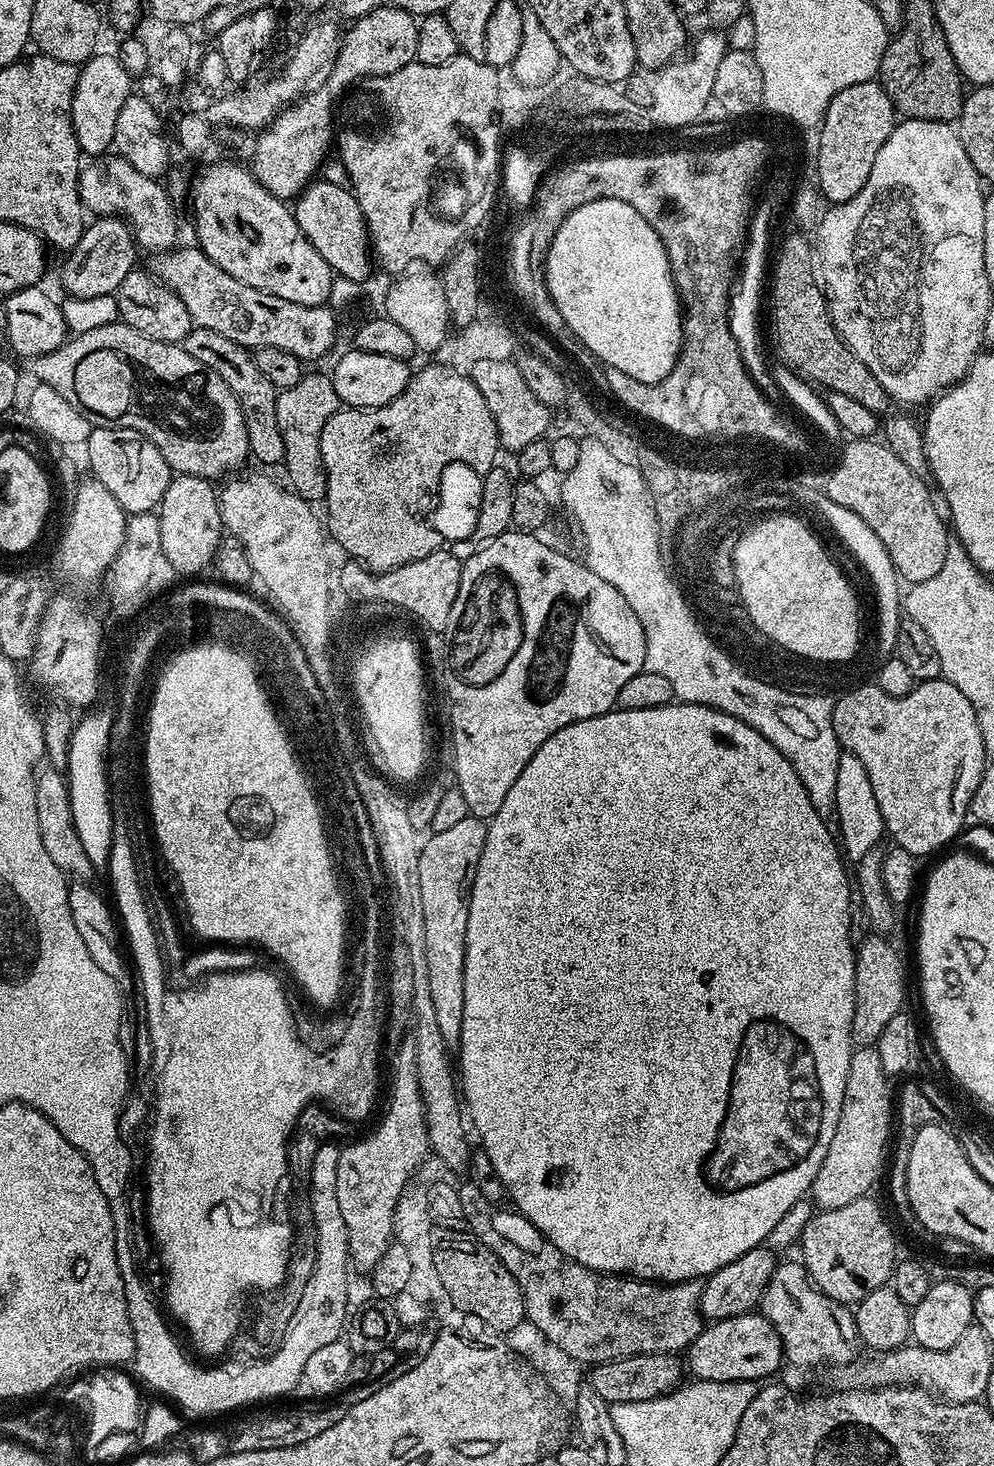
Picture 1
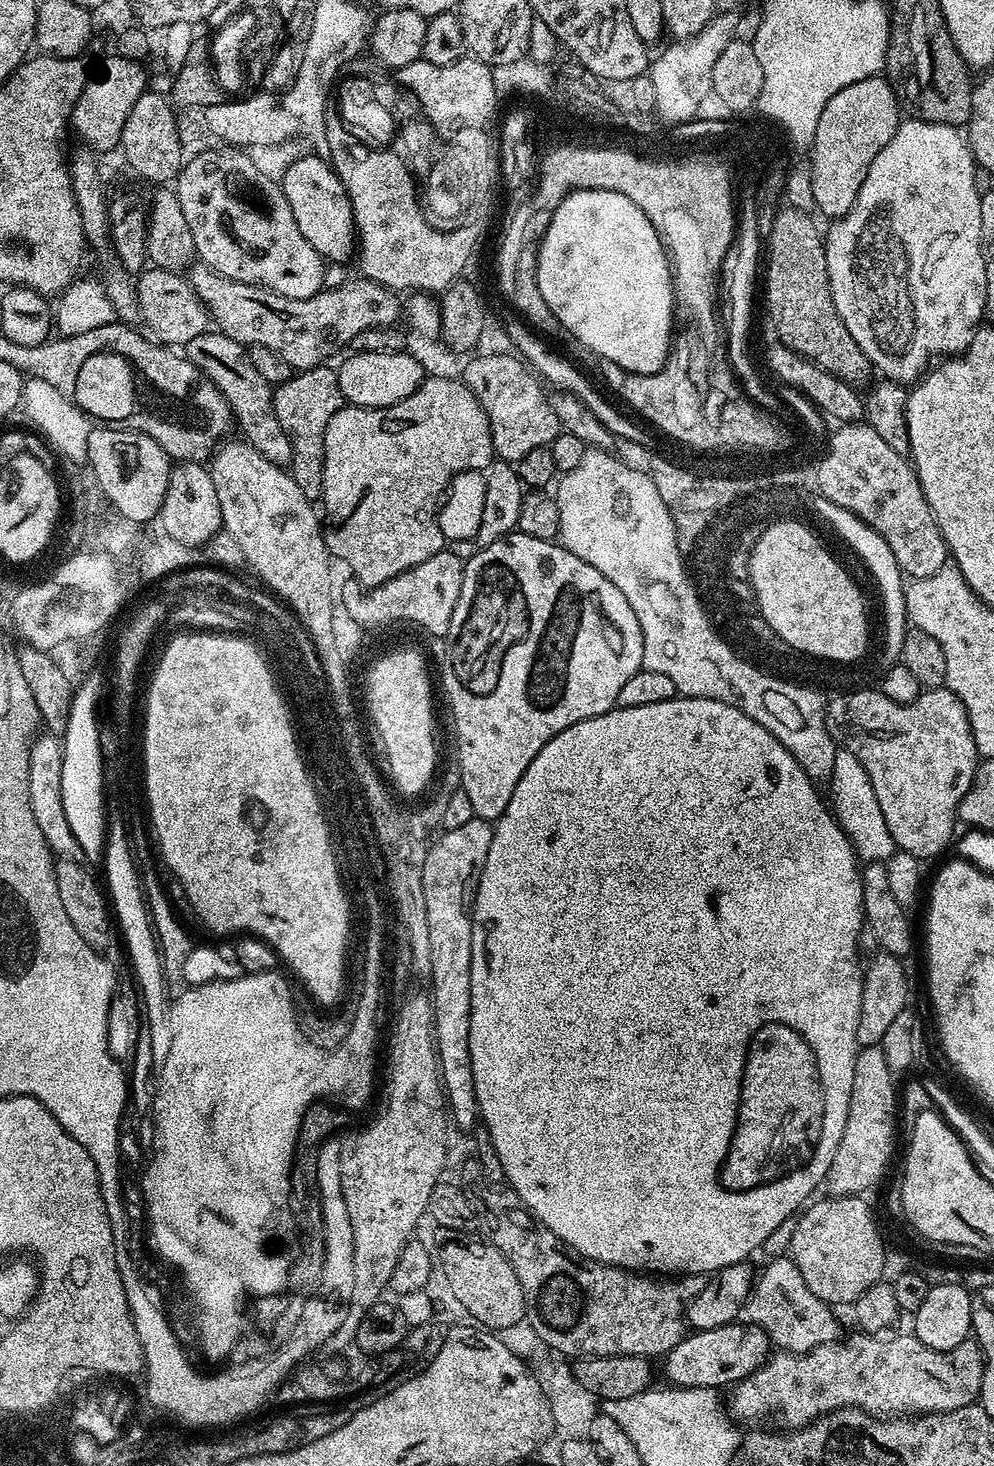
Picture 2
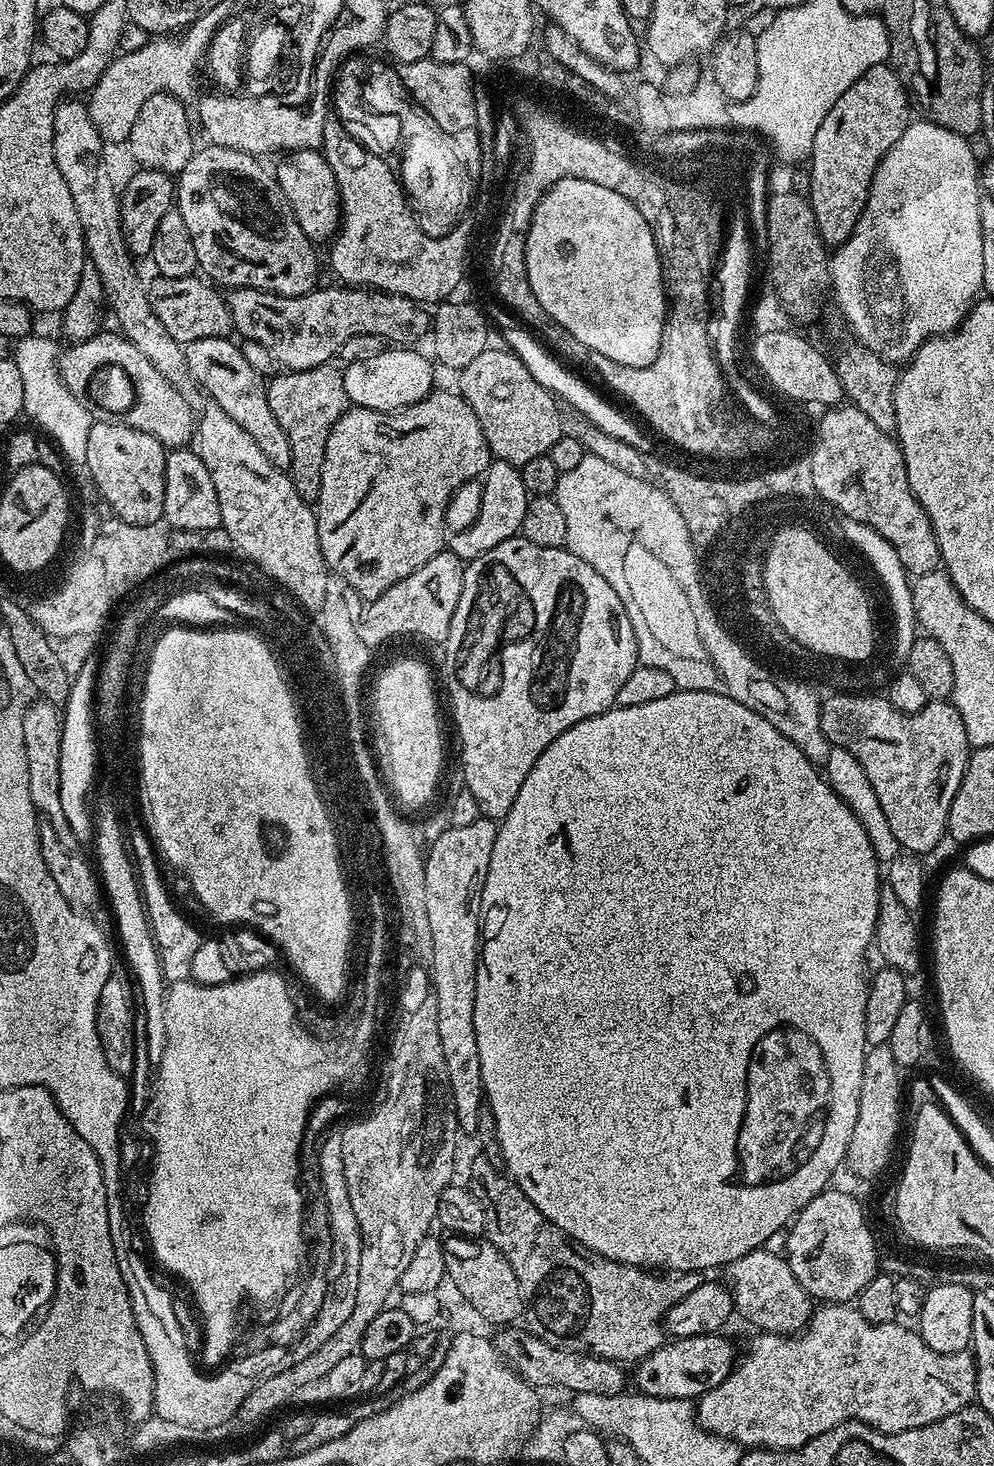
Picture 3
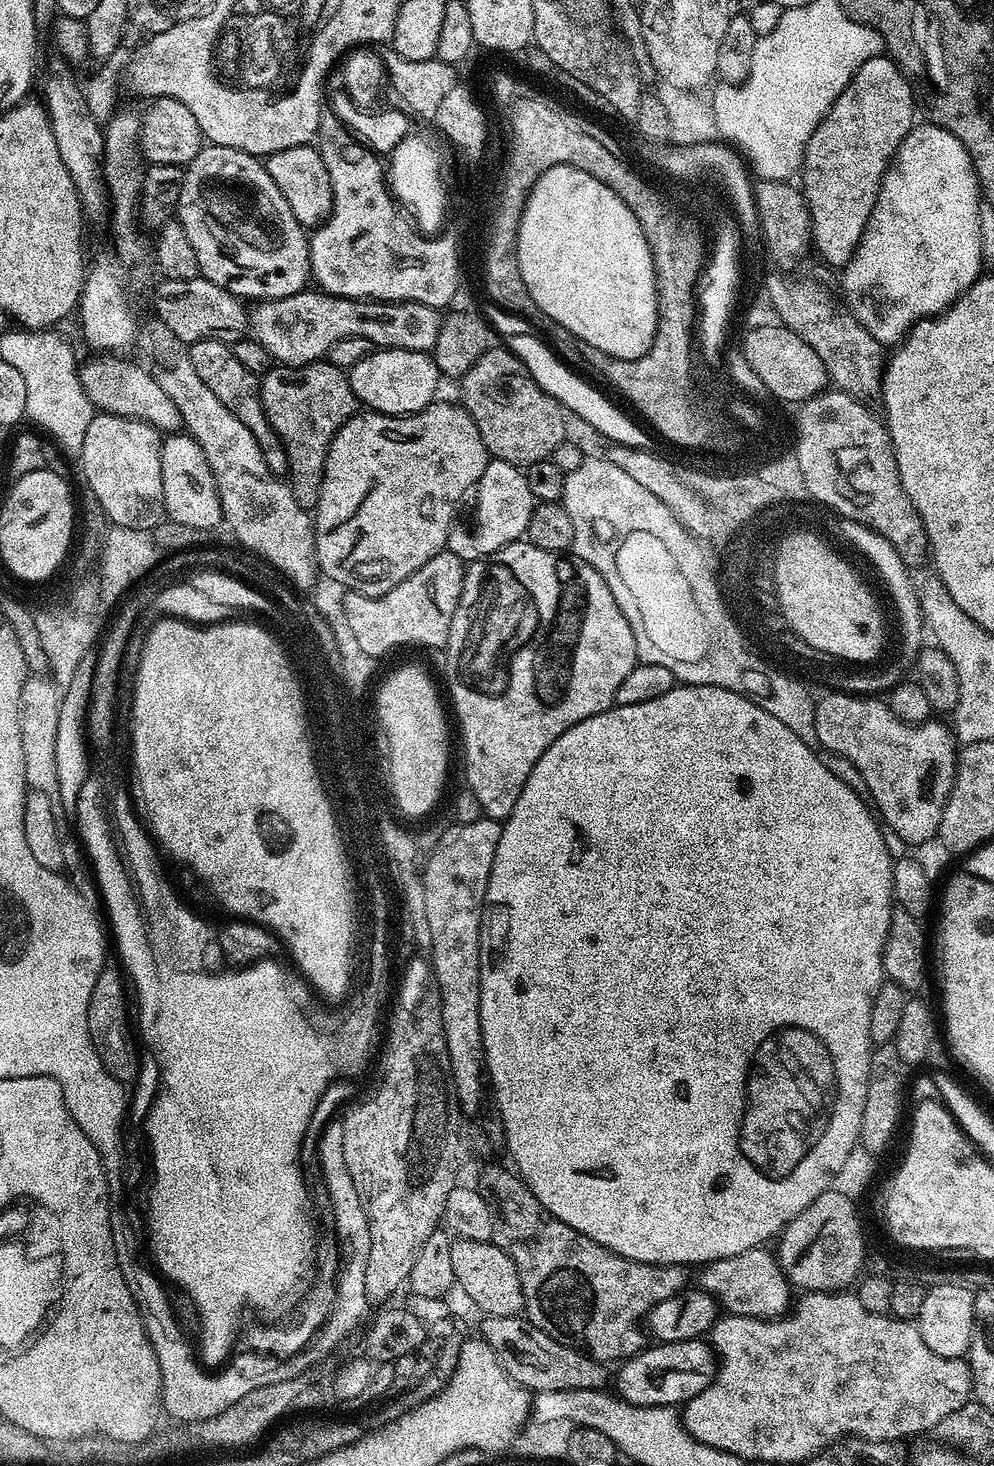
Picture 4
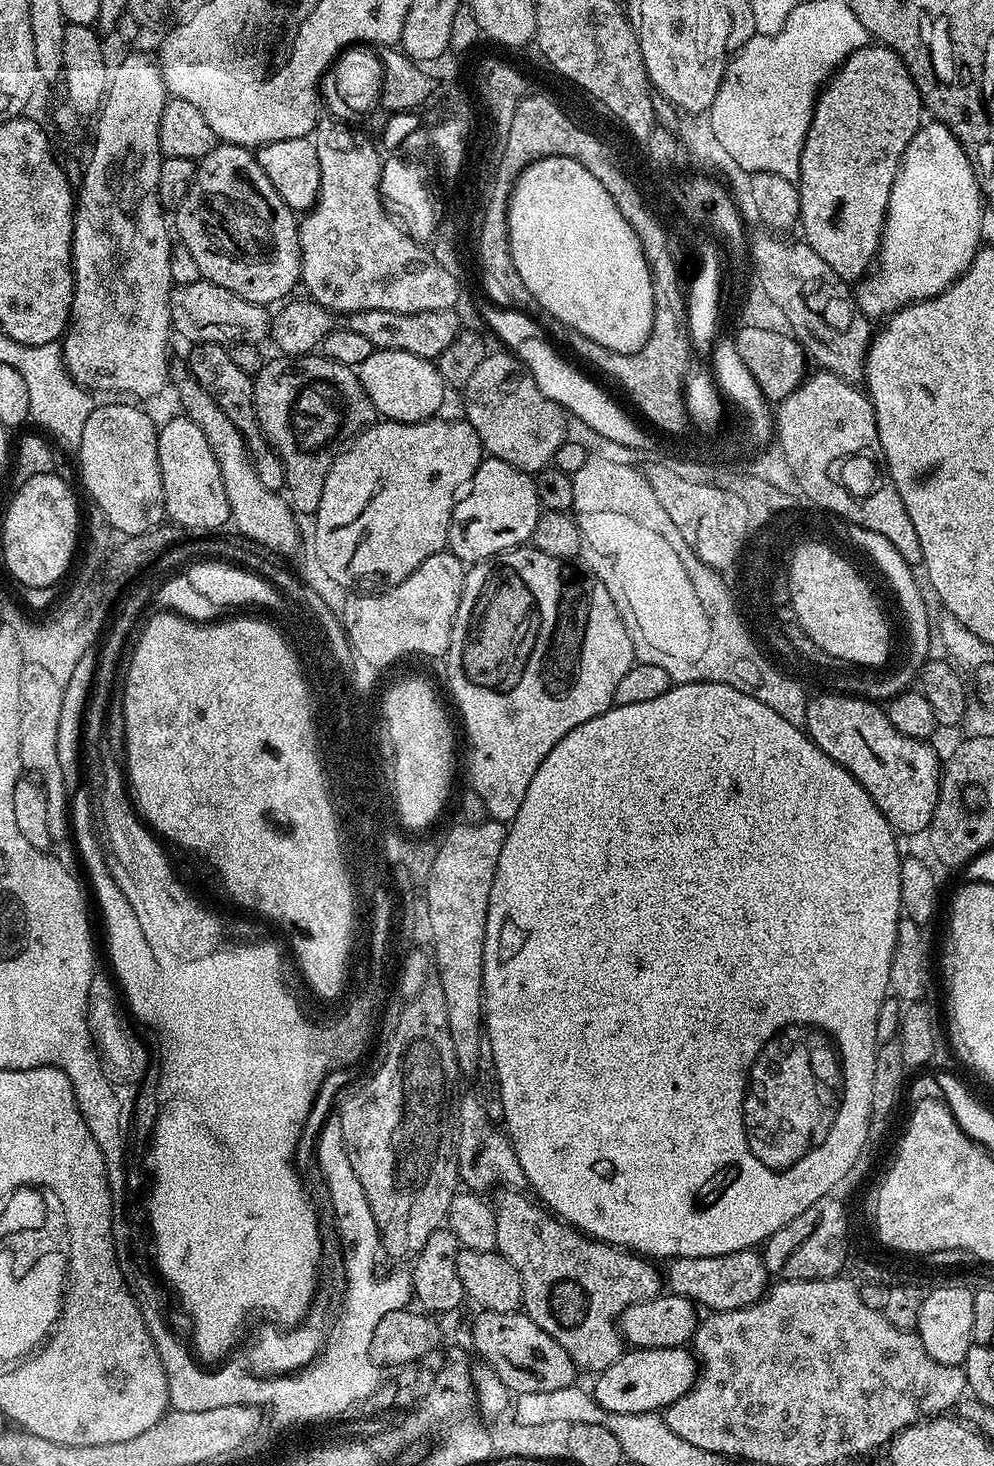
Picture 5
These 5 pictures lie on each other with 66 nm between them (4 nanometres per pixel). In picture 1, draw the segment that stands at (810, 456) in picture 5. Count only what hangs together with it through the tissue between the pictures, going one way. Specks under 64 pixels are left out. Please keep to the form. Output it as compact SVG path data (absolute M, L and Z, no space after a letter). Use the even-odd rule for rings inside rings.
M879 439L852 440L846 450L848 454L844 464L832 480L832 496L839 500L840 506L855 508L863 522L878 534L901 581L908 580L907 583L913 585L926 582L926 578L934 578L934 574L938 574L946 563L950 528L938 504L936 509L928 493L926 480L914 474Z

